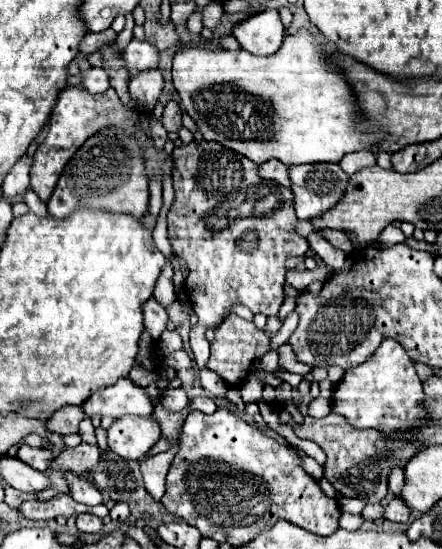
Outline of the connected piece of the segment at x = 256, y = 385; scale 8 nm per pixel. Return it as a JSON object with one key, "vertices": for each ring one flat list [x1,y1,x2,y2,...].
{"vertices":[[256,361,252,375,240,387,240,395,242,395,244,403,252,403,252,401,260,401,262,399,262,389,266,387,266,383,260,379,260,375,268,375,268,371,264,371,262,369,262,363]]}

